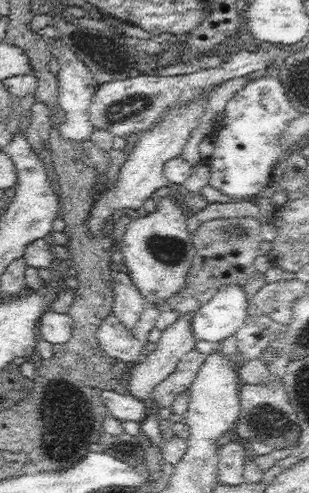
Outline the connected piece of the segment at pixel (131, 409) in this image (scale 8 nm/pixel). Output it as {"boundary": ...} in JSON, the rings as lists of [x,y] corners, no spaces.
{"boundary":[[[103,390],[100,397],[109,414],[119,419],[121,423],[133,421],[141,424],[147,415],[148,403],[137,399],[129,392],[119,394],[111,390]]]}

